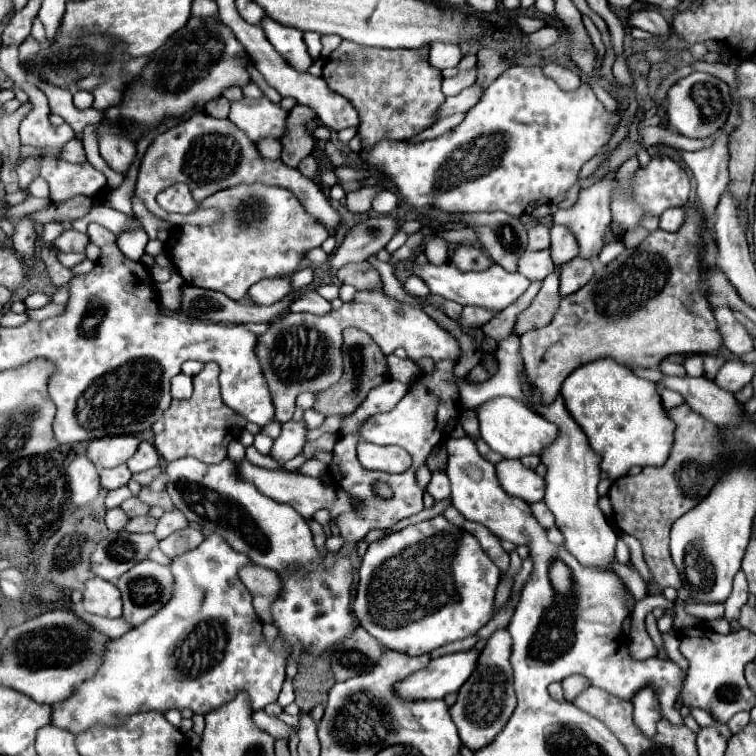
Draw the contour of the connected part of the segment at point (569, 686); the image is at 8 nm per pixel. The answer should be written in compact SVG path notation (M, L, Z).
M571 675L567 679L561 681L563 685L563 691L565 691L565 701L573 701L583 689L587 689L591 683L589 679L585 679L583 675Z

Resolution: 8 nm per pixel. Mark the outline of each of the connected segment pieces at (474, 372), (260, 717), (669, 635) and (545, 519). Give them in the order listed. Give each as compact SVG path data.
M482 363L475 366L467 375L467 379L482 383L491 377L490 373L485 369Z
M255 711L253 713L253 721L257 723L259 729L267 731L269 735L273 735L275 739L291 739L291 735L297 735L297 727L291 727L287 723L283 723L281 719L277 717L271 717L271 715L265 715L265 711Z
M671 630L662 634L664 648L667 652L668 658L676 663L684 672L688 670L688 661L681 655L679 651L680 637L677 630Z
M544 501L530 504L530 509L542 527L549 529L555 526L554 515L548 509Z

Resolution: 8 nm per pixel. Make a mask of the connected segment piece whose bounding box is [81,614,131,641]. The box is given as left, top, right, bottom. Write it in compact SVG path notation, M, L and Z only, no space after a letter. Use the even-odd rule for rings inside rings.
M88 614L81 616L81 619L106 635L109 638L109 641L111 641L111 639L119 639L121 635L131 629L131 626L123 619L123 617L119 617L118 620L115 620Z

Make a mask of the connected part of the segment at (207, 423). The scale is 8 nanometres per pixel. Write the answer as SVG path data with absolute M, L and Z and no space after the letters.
M205 363L205 367L193 377L191 399L173 399L163 415L165 429L155 437L159 455L167 461L181 457L197 457L203 463L219 463L227 455L227 443L237 439L243 431L245 419L233 413L221 399L220 384L217 381L220 368L217 363Z

